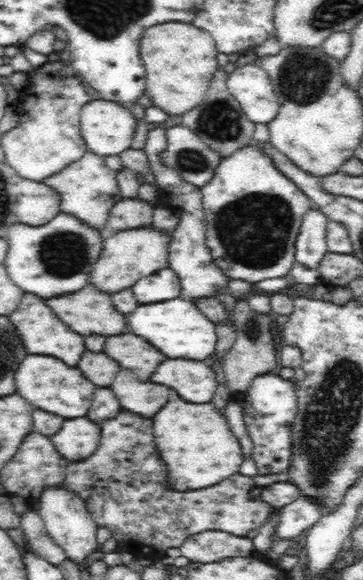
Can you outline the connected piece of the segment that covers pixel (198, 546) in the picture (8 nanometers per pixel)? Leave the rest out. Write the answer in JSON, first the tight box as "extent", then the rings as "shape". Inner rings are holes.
{"extent":[179,531,258,563],"shape":[[[203,531],[190,537],[179,547],[191,562],[213,563],[233,557],[258,555],[250,539],[225,531]]]}

